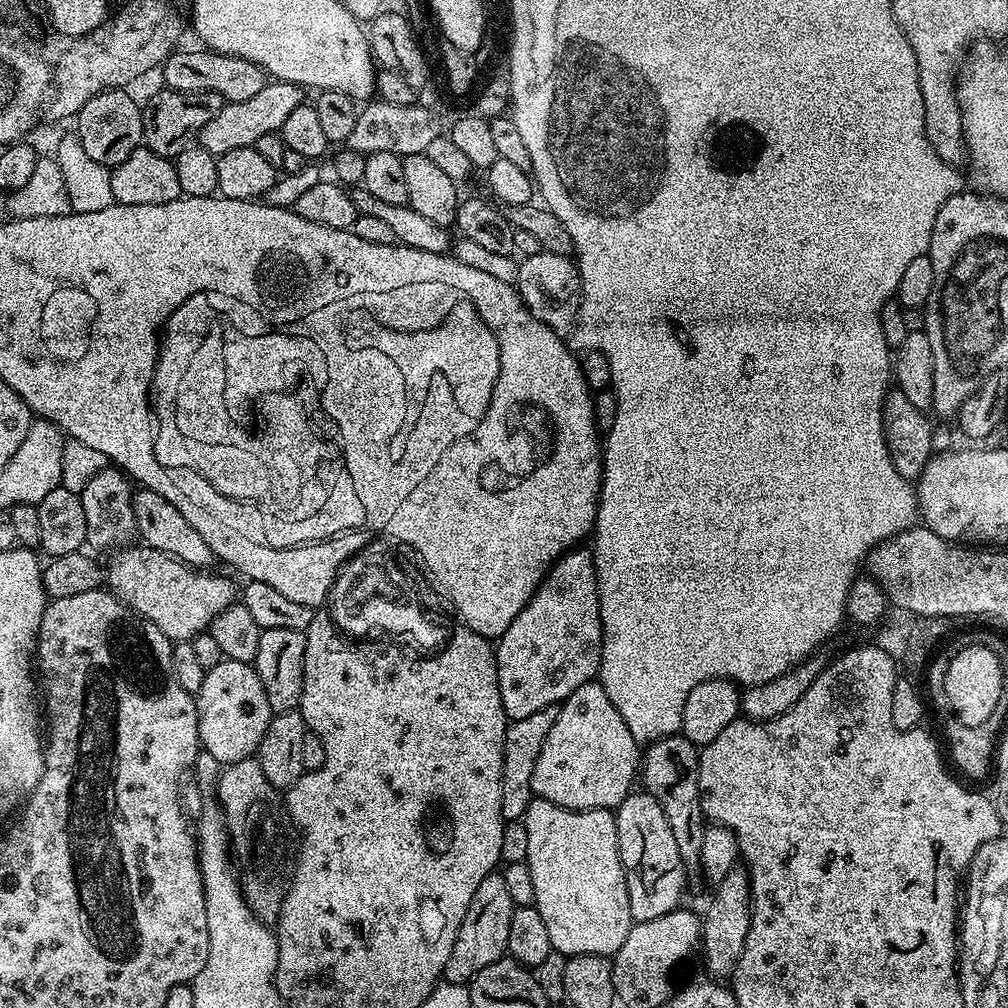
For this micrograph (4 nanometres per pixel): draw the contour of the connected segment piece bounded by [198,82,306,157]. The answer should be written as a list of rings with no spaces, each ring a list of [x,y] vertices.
[[[269,82],[259,94],[254,94],[254,98],[250,98],[246,102],[234,102],[233,104],[225,103],[222,110],[218,110],[218,114],[214,114],[214,118],[210,118],[210,122],[206,122],[206,126],[202,126],[198,137],[199,147],[206,149],[211,156],[221,156],[226,154],[226,150],[238,150],[239,148],[251,148],[258,142],[258,138],[262,138],[262,134],[270,134],[271,132],[279,132],[280,127],[286,122],[294,110],[298,110],[298,106],[305,103],[306,92],[299,84],[285,84],[283,82]]]

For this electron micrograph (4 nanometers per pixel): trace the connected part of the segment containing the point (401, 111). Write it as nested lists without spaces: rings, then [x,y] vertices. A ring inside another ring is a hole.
[[[374,100],[359,111],[358,121],[354,124],[353,133],[346,141],[346,146],[364,155],[393,153],[403,158],[410,154],[425,153],[434,138],[441,134],[439,118],[430,109],[422,107],[422,104],[399,106]]]

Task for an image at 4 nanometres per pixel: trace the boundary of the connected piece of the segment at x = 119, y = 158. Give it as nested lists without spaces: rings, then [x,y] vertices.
[[[107,88],[94,94],[86,106],[74,117],[74,133],[83,145],[83,149],[95,162],[106,169],[117,168],[134,150],[141,147],[144,138],[144,114],[141,105],[131,96],[131,91],[122,88]]]

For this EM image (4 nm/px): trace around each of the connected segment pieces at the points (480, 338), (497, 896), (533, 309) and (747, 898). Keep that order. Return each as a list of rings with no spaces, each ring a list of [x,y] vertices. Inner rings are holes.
[[[476,312],[470,318],[470,324],[456,322],[456,320],[458,318],[448,317],[445,321],[440,321],[439,324],[432,327],[432,344],[428,344],[428,348],[435,350],[437,363],[440,364],[440,368],[444,368],[444,372],[448,372],[448,380],[452,380],[452,388],[456,388],[456,401],[460,408],[465,411],[468,419],[477,421],[486,414],[488,404],[492,401],[492,391],[496,385],[498,370],[500,369],[498,342],[492,329],[486,326],[486,322]]]
[[[497,870],[482,878],[478,890],[474,890],[474,898],[470,898],[470,910],[466,910],[466,918],[462,918],[458,938],[454,938],[450,958],[444,967],[443,979],[447,983],[467,985],[482,970],[486,970],[486,966],[501,960],[508,951],[513,907],[503,871]]]
[[[543,250],[536,255],[523,257],[519,263],[516,289],[530,312],[562,338],[575,331],[582,297],[579,267],[571,257]]]
[[[735,866],[715,885],[708,913],[703,913],[700,925],[699,947],[704,948],[704,964],[716,978],[728,978],[735,972],[746,946],[746,934],[750,934],[752,921],[752,880],[748,869]]]

